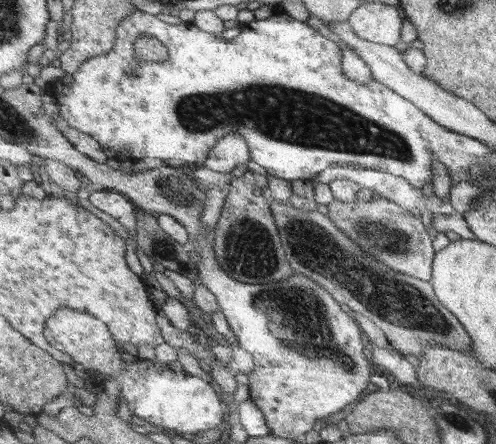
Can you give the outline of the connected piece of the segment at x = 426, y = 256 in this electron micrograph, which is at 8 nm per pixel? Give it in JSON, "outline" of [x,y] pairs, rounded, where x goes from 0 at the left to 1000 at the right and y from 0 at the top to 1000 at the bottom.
{"outline":[[[756,439],[748,450],[722,459],[694,457],[683,448],[661,459],[661,484],[667,498],[700,532],[712,536],[752,581],[760,581],[764,590],[776,590],[776,599],[788,599],[792,608],[833,622],[833,626],[847,626],[857,633],[867,633],[873,626],[875,581],[879,574],[875,556],[875,538],[865,532],[861,514],[853,509],[847,491],[835,486],[825,473],[804,464],[800,457],[784,448]]]}

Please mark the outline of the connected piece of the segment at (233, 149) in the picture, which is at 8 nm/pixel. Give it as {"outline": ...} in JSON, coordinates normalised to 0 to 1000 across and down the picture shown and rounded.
{"outline":[[[466,300],[442,315],[407,372],[433,387],[470,390],[482,369],[498,369],[506,358],[498,313],[482,300]]]}

